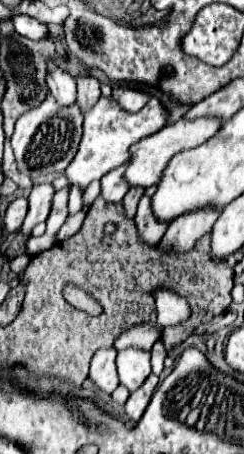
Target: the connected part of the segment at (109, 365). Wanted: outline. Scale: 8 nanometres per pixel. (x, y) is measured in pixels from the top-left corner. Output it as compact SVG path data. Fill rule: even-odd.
M111 347L111 349L97 351L91 359L89 377L95 383L95 387L103 393L113 393L115 387L119 385L119 377L117 377L117 369L115 369L115 357L117 357L117 351L115 351L115 347Z

